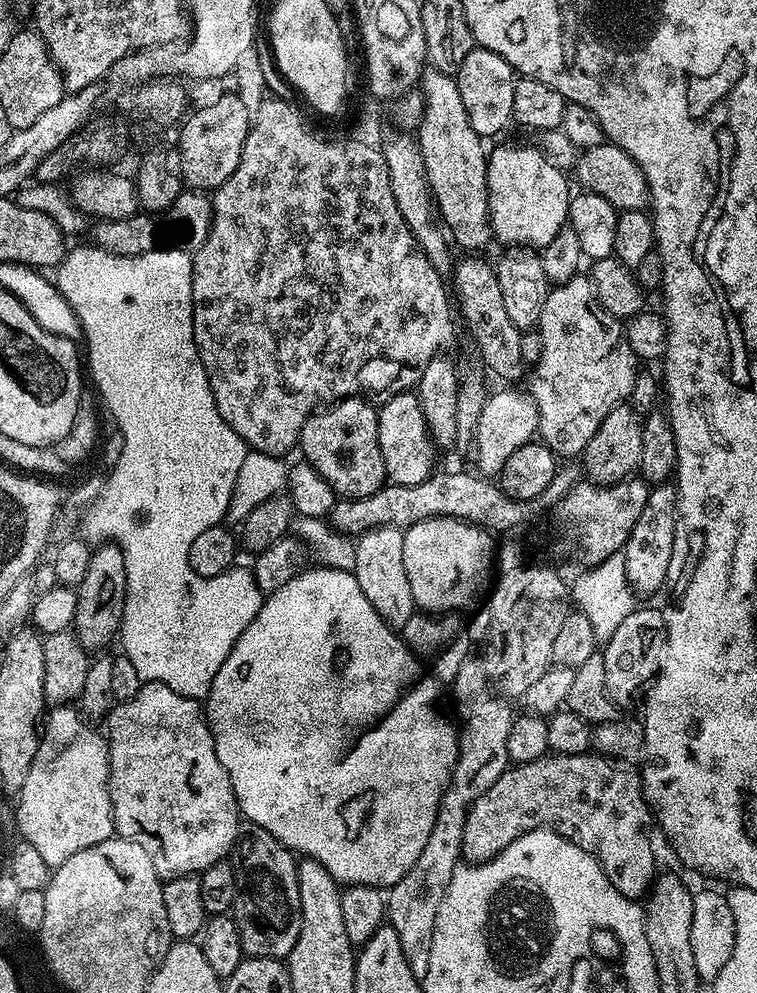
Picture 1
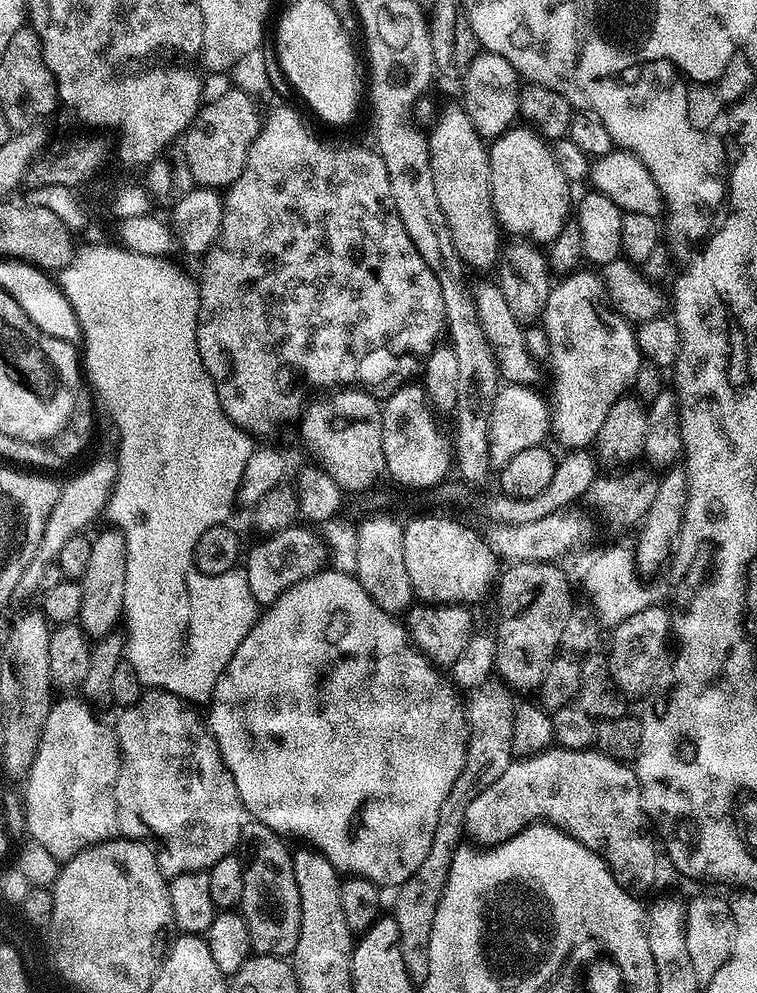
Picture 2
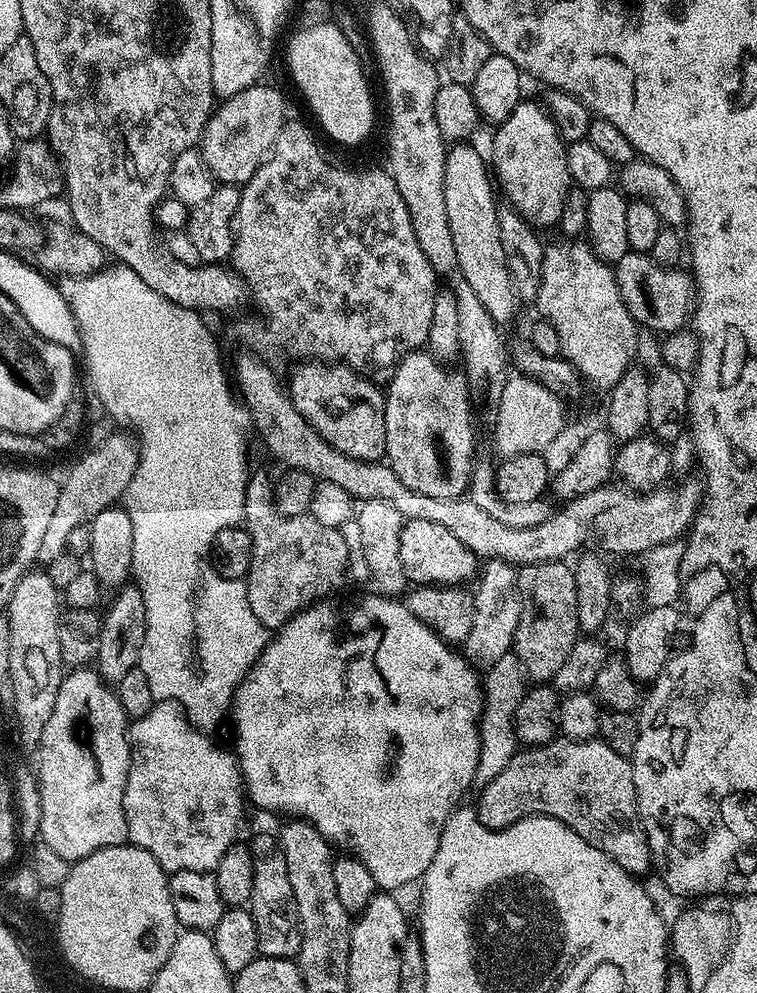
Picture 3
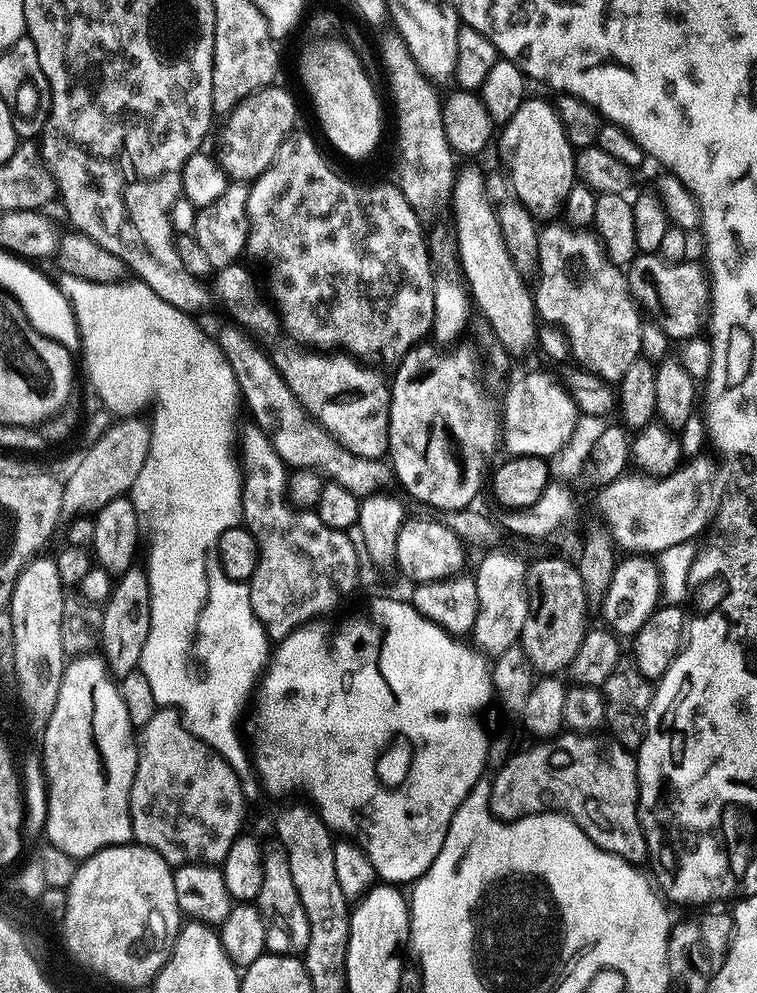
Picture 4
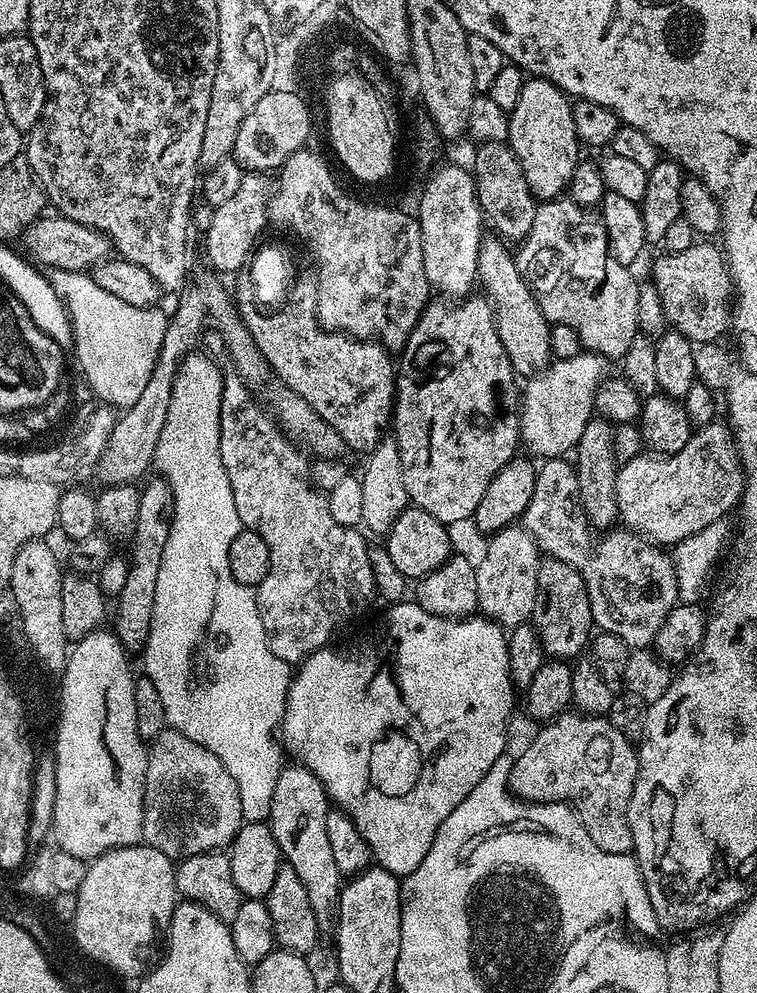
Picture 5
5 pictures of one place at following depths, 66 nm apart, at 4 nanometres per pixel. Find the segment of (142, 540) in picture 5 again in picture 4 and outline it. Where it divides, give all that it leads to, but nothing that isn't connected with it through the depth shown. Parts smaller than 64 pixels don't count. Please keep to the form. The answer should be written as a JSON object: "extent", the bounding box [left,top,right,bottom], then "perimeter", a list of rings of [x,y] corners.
{"extent":[99,566,150,678],"perimeter":[[[133,566],[119,573],[102,609],[104,616],[99,647],[104,659],[108,661],[108,668],[114,676],[121,678],[139,669],[142,646],[146,646],[146,634],[150,634],[150,582],[147,571],[143,567]]]}

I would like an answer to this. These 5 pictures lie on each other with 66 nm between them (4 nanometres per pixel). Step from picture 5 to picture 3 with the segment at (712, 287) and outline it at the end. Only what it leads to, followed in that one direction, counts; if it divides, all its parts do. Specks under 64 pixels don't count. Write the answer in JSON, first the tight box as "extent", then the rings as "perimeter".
{"extent":[614,251,694,334],"perimeter":[[[629,251],[614,265],[618,294],[622,294],[622,302],[641,329],[648,329],[655,334],[679,332],[689,323],[694,312],[694,281],[687,271],[680,272],[679,267],[663,268],[656,265],[650,255],[643,252]]]}

